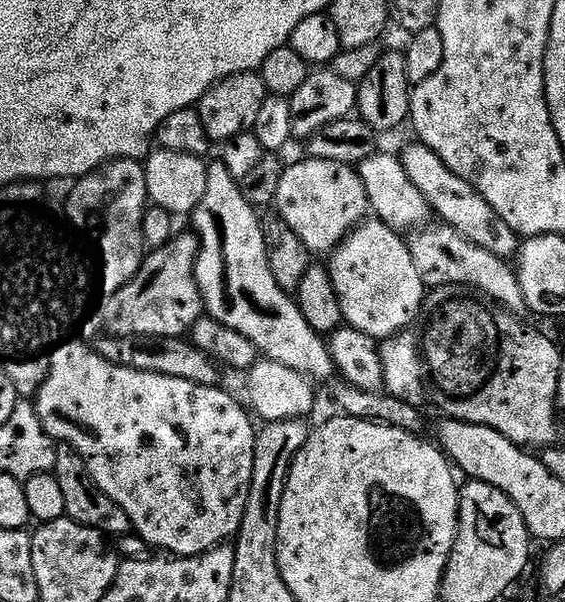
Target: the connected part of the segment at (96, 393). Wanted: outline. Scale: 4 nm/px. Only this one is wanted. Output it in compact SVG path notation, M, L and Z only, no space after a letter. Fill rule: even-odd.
M66 342L58 346L50 354L50 371L42 387L36 395L36 407L43 427L50 437L59 443L71 446L84 461L92 480L130 517L133 533L139 534L150 546L159 546L159 551L169 552L174 556L190 558L194 554L207 554L215 546L229 543L237 535L244 508L248 504L248 492L252 484L254 471L254 449L256 448L256 426L250 423L251 415L247 407L242 406L229 394L218 386L201 386L192 384L176 376L153 374L143 370L133 370L112 364L102 358L97 349L85 346L82 342Z

